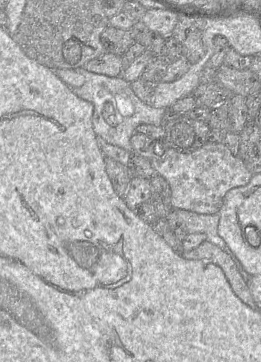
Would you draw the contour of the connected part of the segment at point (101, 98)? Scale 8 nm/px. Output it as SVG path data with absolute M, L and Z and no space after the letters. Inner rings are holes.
M84 68L76 69L85 77L85 83L79 88L70 88L73 93L82 100L92 103L94 110L92 116L93 130L100 142L106 142L132 152L131 137L136 133L136 128L140 124L151 124L162 126L166 119L167 108L154 108L142 102L132 91L130 83L122 76L109 77L103 74L89 72ZM106 104L115 107L117 124L109 125L103 118L103 109Z

